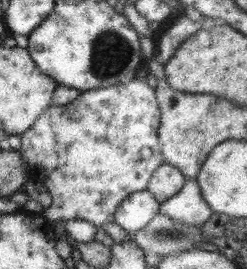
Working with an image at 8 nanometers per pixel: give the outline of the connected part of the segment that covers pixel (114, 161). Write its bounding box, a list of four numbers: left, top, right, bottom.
[18,78,165,228]

